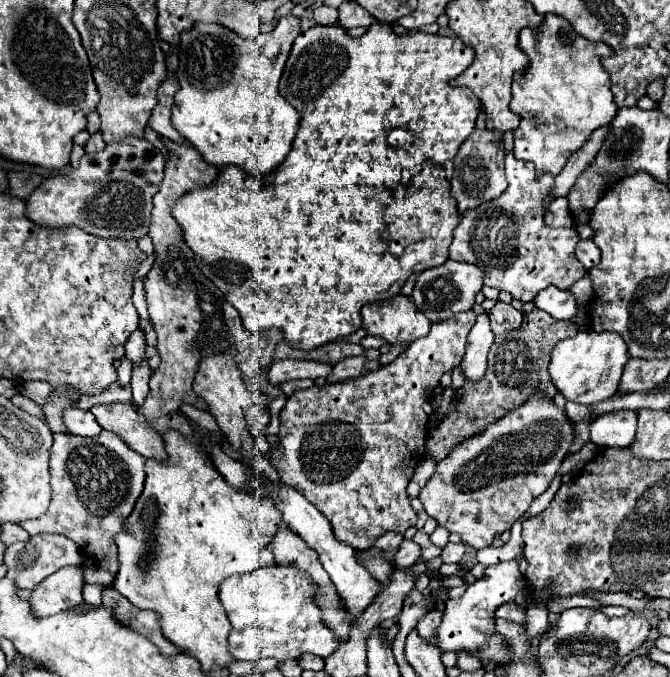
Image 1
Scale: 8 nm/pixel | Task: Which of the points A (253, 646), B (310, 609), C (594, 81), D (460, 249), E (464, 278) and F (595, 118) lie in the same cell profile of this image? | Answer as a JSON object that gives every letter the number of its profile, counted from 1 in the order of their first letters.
{"A":1,"B":1,"C":2,"D":3,"E":4,"F":2}

